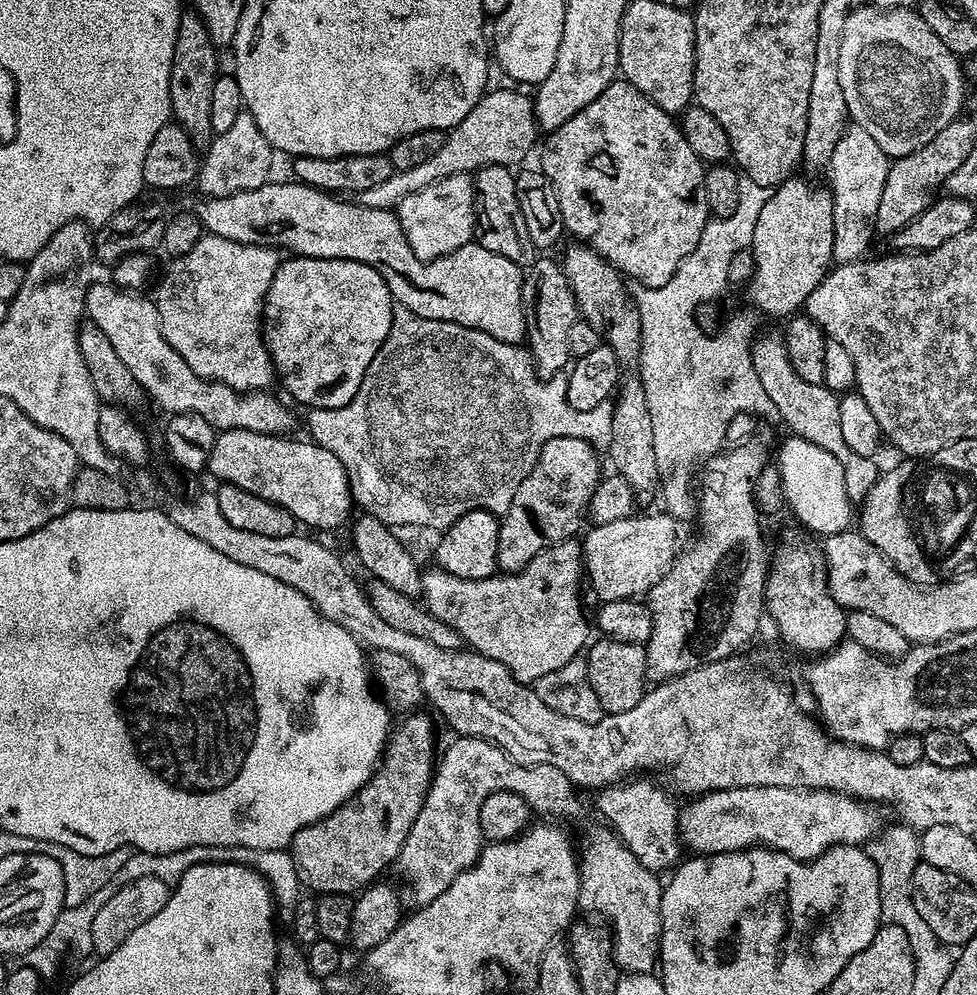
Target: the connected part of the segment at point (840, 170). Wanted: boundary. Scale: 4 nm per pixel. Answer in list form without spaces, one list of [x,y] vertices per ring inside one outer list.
[[[849,123],[838,146],[834,150],[827,170],[832,179],[830,191],[834,202],[834,250],[833,261],[859,260],[872,244],[878,218],[878,202],[882,202],[882,189],[886,186],[886,174],[890,157],[873,136],[862,126]]]

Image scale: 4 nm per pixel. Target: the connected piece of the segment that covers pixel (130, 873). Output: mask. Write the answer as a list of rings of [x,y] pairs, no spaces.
[[[194,846],[193,848],[183,848],[177,852],[141,852],[133,851],[122,862],[118,874],[114,874],[111,884],[102,886],[95,894],[90,894],[86,902],[81,902],[79,906],[63,907],[54,918],[54,926],[50,926],[50,934],[38,942],[22,958],[22,963],[38,970],[38,974],[45,978],[56,976],[60,972],[60,967],[64,964],[67,956],[84,956],[92,952],[92,923],[94,914],[102,906],[102,902],[107,902],[116,893],[117,886],[134,882],[134,878],[162,878],[162,882],[168,885],[175,885],[176,881],[199,864],[245,864],[247,868],[255,868],[265,880],[268,881],[275,903],[284,907],[284,910],[291,910],[302,895],[302,885],[298,878],[298,871],[294,868],[294,859],[288,850],[279,848],[278,850],[254,850],[253,848],[207,848],[206,846]]]

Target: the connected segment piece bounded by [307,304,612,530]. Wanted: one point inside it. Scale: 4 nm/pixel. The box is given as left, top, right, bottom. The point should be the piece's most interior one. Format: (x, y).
(459, 417)

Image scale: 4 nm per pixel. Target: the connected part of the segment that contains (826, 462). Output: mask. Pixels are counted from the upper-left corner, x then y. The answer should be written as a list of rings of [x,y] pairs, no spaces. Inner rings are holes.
[[[789,435],[779,452],[777,467],[783,480],[784,499],[807,531],[818,536],[833,536],[847,531],[854,518],[854,506],[846,494],[846,480],[838,458],[806,439]]]

